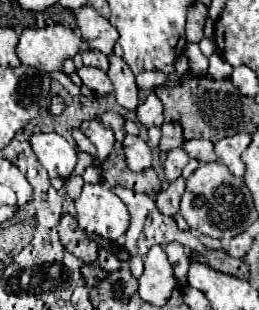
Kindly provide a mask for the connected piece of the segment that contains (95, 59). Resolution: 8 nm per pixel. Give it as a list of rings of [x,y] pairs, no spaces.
[[[84,50],[82,52],[82,60],[86,66],[94,66],[94,68],[100,68],[100,70],[108,70],[108,56],[102,54],[102,52],[96,52],[96,50]]]

